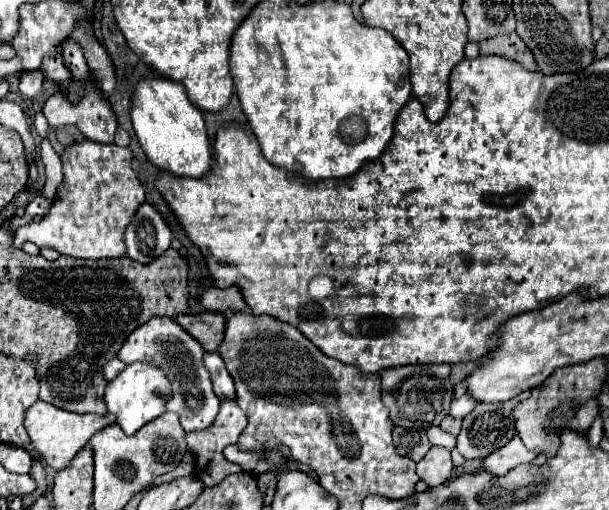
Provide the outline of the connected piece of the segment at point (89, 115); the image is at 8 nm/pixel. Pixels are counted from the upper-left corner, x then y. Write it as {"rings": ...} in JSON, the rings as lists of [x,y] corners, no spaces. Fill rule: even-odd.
{"rings":[[[87,87],[85,97],[77,105],[71,105],[67,101],[67,95],[57,91],[47,99],[43,115],[55,129],[61,125],[75,125],[87,139],[93,139],[93,133],[101,133],[97,137],[101,143],[114,143],[117,117],[111,109],[109,99],[103,97],[103,93],[95,87]]]}

